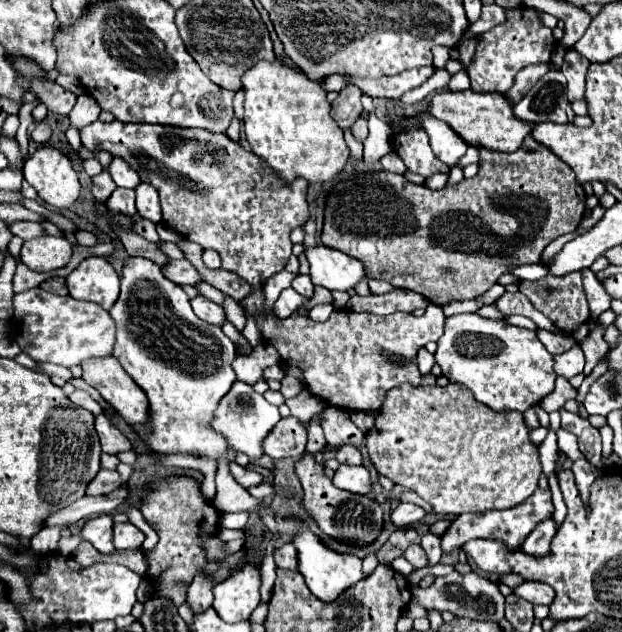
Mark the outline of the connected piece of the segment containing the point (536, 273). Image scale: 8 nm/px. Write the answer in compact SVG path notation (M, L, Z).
M538 262L538 264L530 264L530 266L520 266L512 274L518 276L520 280L540 280L540 278L546 278L548 272L550 272L550 268L542 262Z

